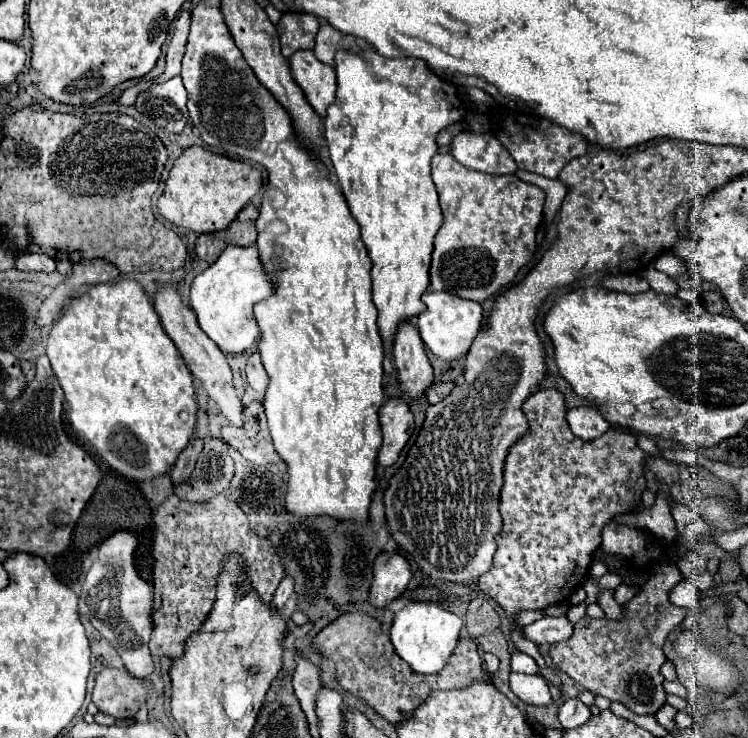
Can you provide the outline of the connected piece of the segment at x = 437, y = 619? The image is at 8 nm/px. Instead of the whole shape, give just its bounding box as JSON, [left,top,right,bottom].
[390,602,464,674]

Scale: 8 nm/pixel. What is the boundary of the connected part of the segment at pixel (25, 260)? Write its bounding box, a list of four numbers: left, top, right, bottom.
[16,254,56,273]

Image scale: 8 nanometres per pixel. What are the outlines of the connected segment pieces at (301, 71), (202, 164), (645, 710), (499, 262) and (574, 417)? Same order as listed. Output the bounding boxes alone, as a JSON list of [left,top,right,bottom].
[[290,50,336,116],[158,146,262,234],[550,560,688,714],[430,154,544,302],[566,406,610,440]]

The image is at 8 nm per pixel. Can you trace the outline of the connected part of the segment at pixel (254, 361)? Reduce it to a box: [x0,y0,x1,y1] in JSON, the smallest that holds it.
[246,352,268,392]

